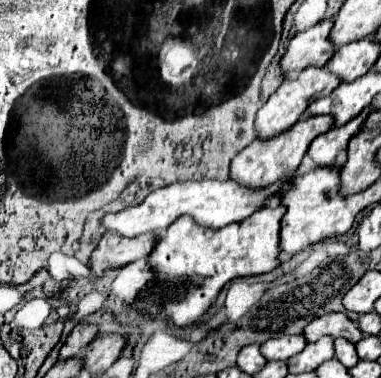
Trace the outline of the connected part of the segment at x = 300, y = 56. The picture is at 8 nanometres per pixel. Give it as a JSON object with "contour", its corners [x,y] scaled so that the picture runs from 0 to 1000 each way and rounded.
{"contour":[[[843,53],[822,74],[785,85],[774,101],[764,101],[738,164],[732,185],[743,196],[790,190],[811,175],[853,175],[853,164],[874,148],[879,127],[864,116],[864,79],[869,53]]]}

